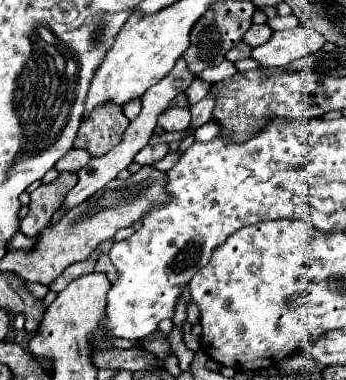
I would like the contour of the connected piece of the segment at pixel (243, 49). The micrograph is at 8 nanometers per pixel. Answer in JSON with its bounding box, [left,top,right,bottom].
[226,42,252,62]

